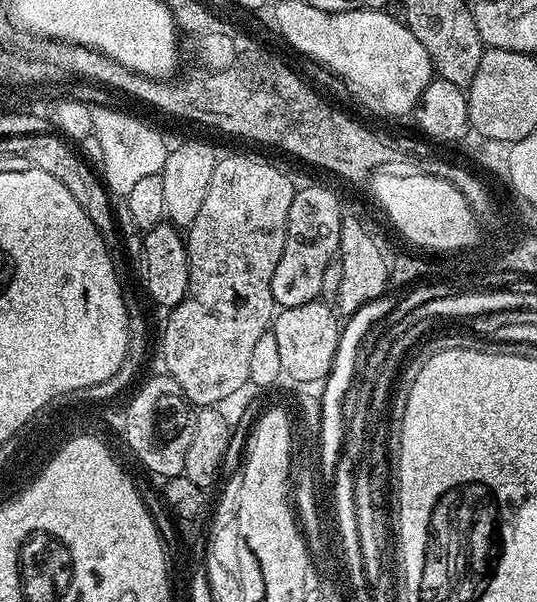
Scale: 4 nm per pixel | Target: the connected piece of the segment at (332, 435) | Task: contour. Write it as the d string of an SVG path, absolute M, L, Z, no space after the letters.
M386 293L375 297L375 301L367 301L363 309L355 309L355 313L344 320L341 336L337 342L337 352L330 365L330 371L324 378L325 388L322 397L322 427L319 440L319 453L321 451L321 473L320 478L327 481L332 480L336 473L336 465L339 464L339 457L345 443L345 417L344 417L344 398L347 397L349 388L353 383L353 378L357 373L359 360L357 353L365 335L369 335L373 329L370 326L372 320L377 319L386 309L393 307L393 293Z

